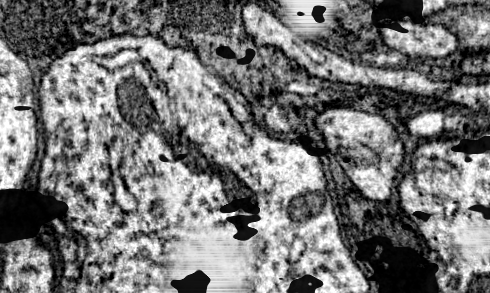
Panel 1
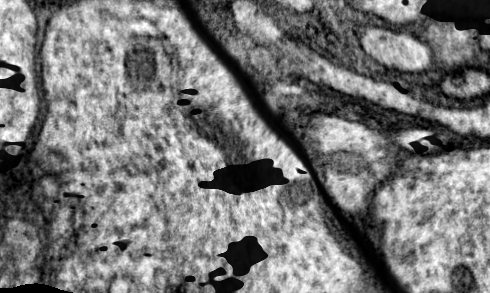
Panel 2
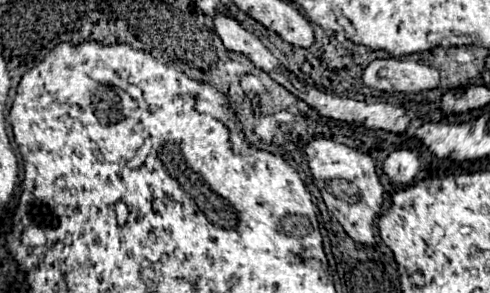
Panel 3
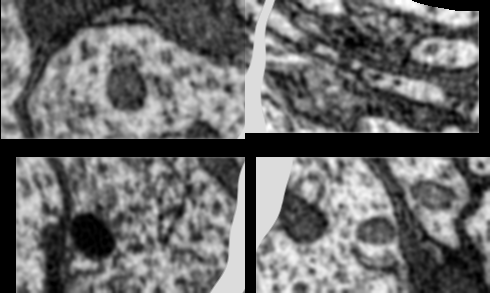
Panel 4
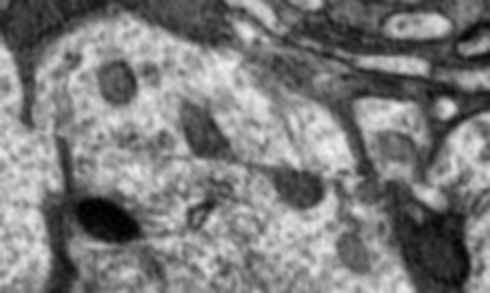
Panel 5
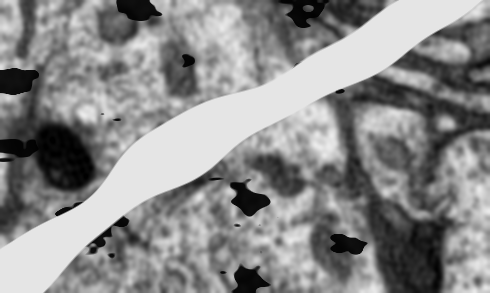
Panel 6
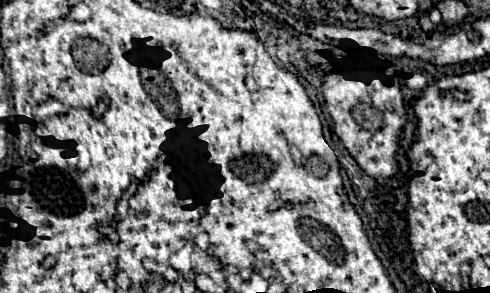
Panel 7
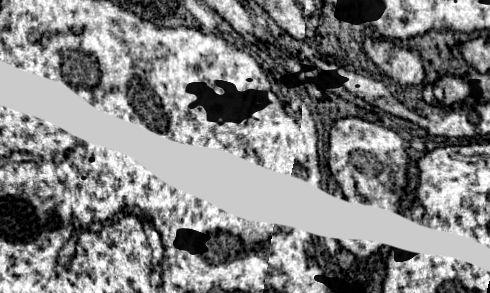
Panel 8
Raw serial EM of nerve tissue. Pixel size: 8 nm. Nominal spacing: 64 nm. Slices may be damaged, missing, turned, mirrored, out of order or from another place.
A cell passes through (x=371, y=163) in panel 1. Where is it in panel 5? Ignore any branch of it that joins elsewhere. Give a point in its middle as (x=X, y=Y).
(x=397, y=135)

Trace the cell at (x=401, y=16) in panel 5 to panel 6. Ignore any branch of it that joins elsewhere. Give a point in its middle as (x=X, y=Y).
(x=445, y=51)

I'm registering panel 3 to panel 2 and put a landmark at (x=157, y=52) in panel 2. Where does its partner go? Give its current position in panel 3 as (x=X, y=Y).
(x=123, y=99)

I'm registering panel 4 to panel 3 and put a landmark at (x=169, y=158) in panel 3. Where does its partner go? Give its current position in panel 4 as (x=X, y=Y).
(x=212, y=163)

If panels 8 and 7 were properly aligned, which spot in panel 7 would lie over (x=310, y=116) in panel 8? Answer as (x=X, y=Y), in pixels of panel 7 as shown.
(x=303, y=82)

